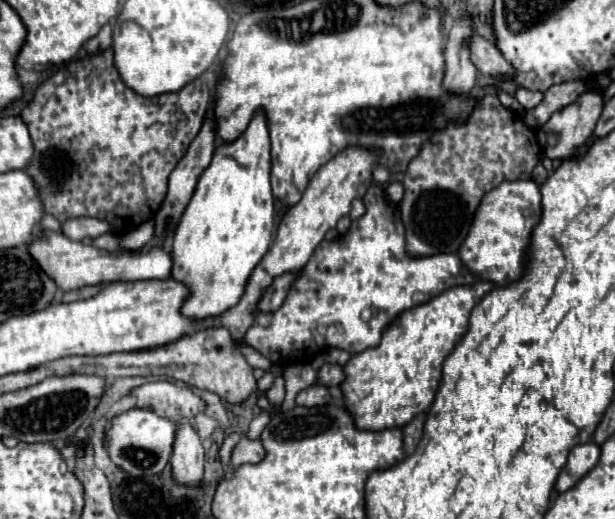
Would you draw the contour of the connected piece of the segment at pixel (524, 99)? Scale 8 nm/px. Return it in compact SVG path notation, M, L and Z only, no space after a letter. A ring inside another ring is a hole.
M520 89L516 93L516 99L518 103L524 107L524 109L532 109L540 104L543 99L543 94L540 91L528 91L528 89Z

